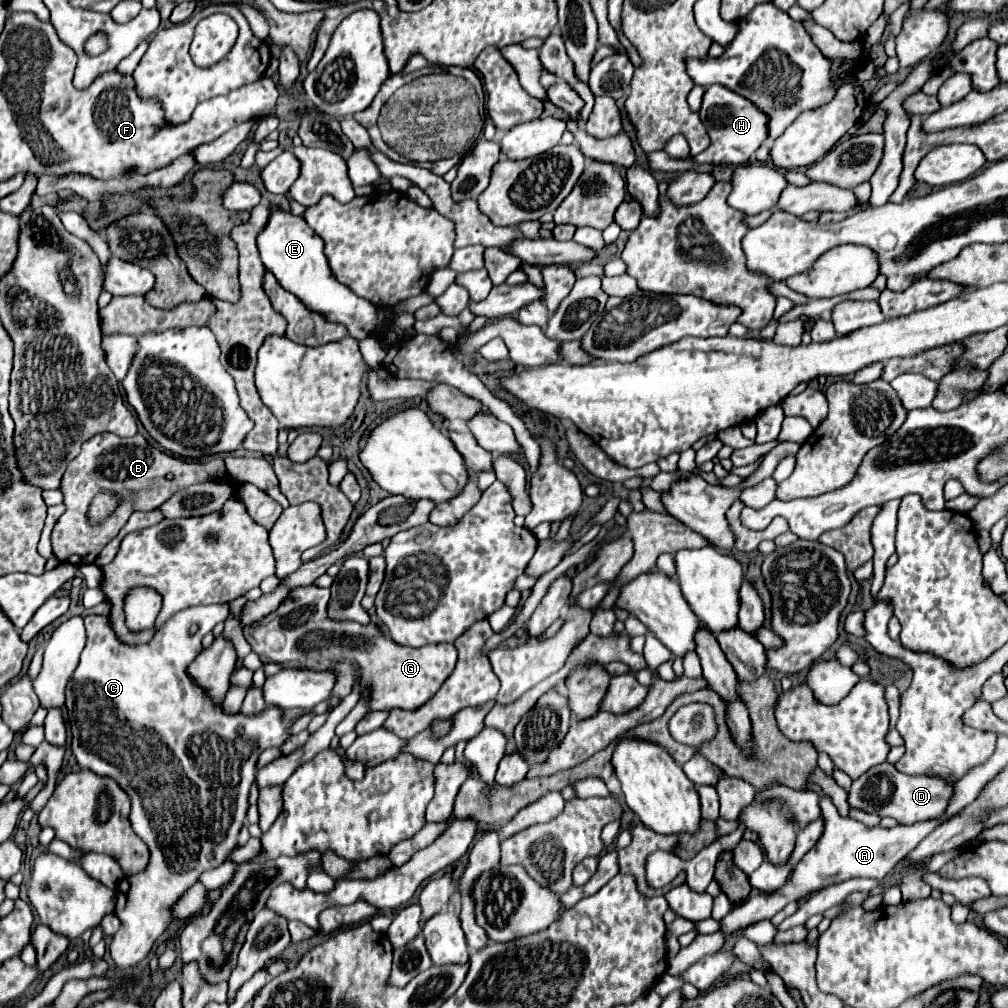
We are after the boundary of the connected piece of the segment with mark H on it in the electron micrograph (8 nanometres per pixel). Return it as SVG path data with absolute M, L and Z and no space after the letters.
M713 84L703 94L701 104L701 120L709 132L711 146L703 152L705 158L697 158L699 164L725 164L725 166L741 166L749 162L751 154L761 146L767 138L767 116L759 112L749 100L727 90L725 86Z

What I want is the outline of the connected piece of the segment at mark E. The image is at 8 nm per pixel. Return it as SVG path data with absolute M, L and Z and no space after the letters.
M269 204L269 208L271 216L267 220L267 226L257 234L257 248L261 262L275 274L279 284L285 290L293 292L307 308L313 308L313 312L323 314L331 322L345 324L349 334L357 340L383 330L391 320L391 312L383 318L377 316L375 304L355 296L355 292L335 280L323 254L323 240L315 232L311 232L311 228L307 228L307 222L301 216L289 214L275 204Z

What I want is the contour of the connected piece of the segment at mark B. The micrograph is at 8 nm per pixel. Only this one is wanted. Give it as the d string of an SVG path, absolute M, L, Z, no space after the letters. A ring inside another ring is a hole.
M109 432L95 434L81 446L79 456L73 458L71 468L67 468L67 472L61 478L59 490L63 492L65 512L57 520L51 534L53 554L57 556L57 560L71 564L83 564L89 556L91 562L95 562L105 544L111 542L127 524L133 510L151 512L157 506L161 506L173 492L197 482L215 480L221 474L225 474L225 464L221 458L213 458L209 462L193 462L169 456L153 448L141 434L135 434L133 438L119 438ZM167 472L173 472L175 478L167 480ZM107 490L115 490L119 496L127 496L127 504L123 502L119 508L115 508L115 512L107 520L103 520L103 524L91 524L87 520L87 508L91 506L91 500L97 496L97 492Z

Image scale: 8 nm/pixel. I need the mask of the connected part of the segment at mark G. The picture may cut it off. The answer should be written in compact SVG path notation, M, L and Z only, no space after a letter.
M315 584L291 590L289 598L267 618L261 622L247 626L245 638L253 646L253 652L261 656L263 662L281 662L283 668L311 668L311 670L335 670L337 684L331 696L345 698L351 692L351 686L357 676L361 676L361 690L365 684L371 684L371 710L415 710L421 708L435 692L441 688L445 678L451 674L457 652L453 644L429 644L427 648L403 648L395 644L381 628L375 624L355 624L355 622L333 622L327 618L327 602L329 602L329 588L317 588Z

